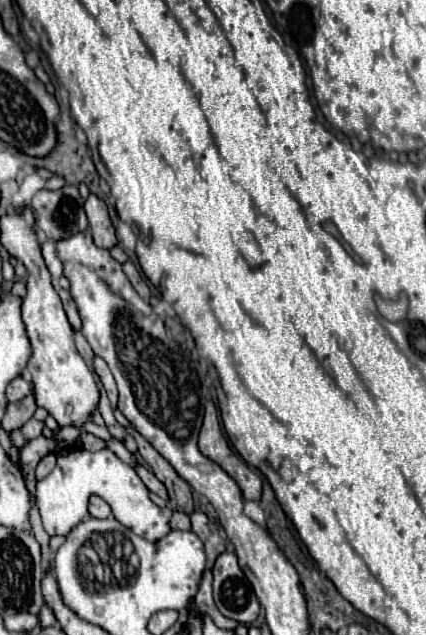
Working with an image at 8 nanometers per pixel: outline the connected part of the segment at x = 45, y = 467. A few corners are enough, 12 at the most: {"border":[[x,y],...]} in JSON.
{"border":[[47,453],[37,465],[37,479],[55,465],[55,453]]}

